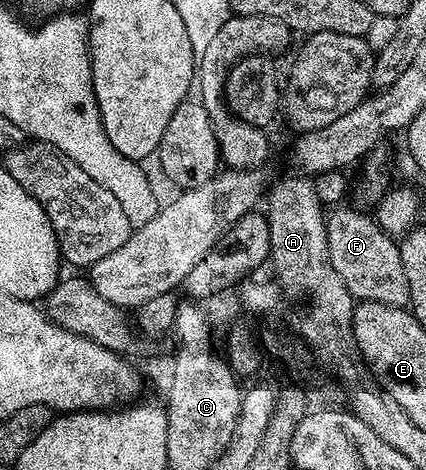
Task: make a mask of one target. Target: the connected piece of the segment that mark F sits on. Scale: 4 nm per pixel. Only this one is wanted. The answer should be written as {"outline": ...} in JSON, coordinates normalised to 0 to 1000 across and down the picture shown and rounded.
{"outline":[[[791,447],[763,474],[768,536],[796,596],[815,604],[831,636],[911,651],[960,651],[960,598],[948,585],[941,526],[894,491],[873,462],[838,447]]]}

